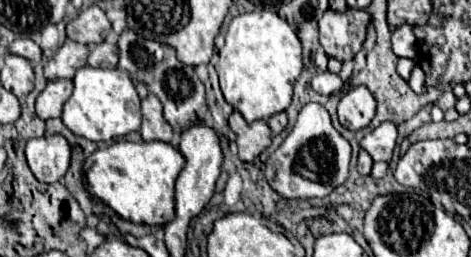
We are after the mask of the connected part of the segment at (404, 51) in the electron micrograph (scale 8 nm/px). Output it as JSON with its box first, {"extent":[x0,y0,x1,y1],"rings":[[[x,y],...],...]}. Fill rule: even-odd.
{"extent":[392,25,416,59],"rings":[[[402,25],[392,33],[392,47],[398,57],[416,59],[416,37],[410,25]]]}

